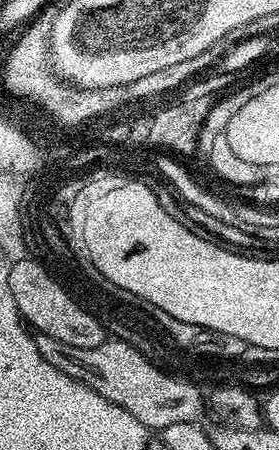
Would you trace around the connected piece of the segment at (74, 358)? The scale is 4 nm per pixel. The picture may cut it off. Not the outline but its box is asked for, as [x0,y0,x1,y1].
[34,333,205,432]

